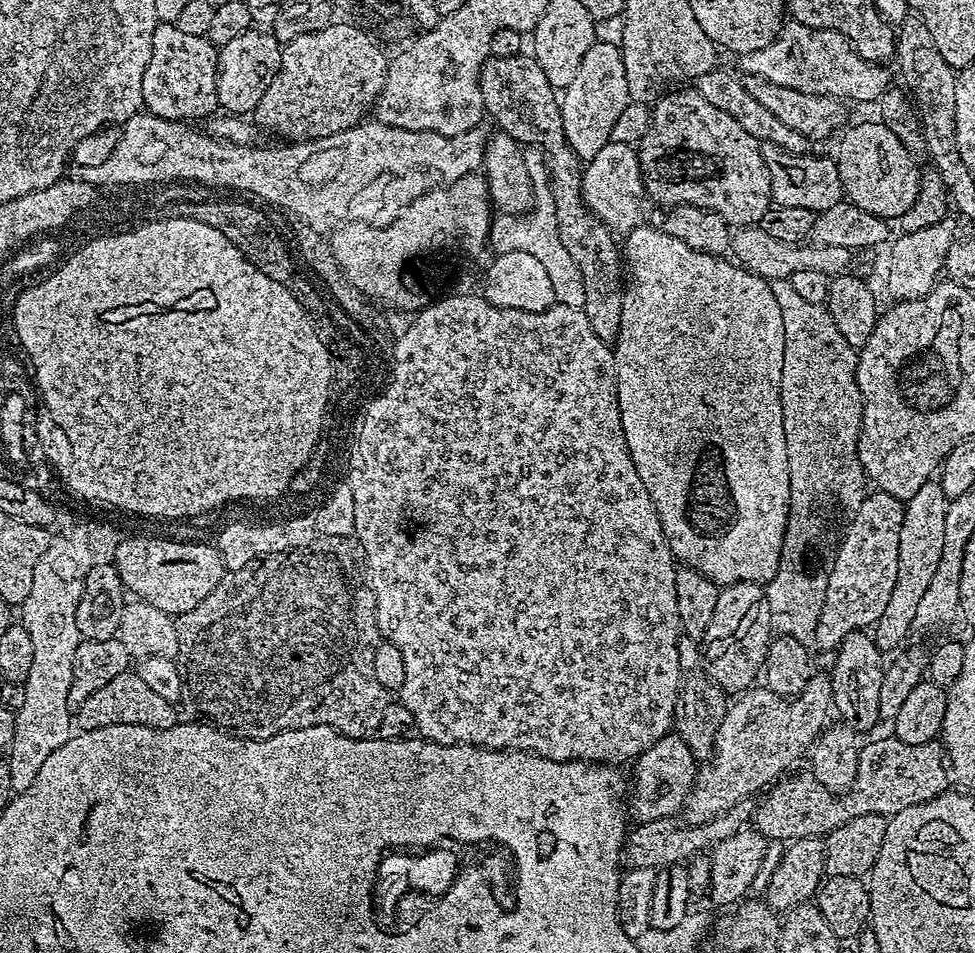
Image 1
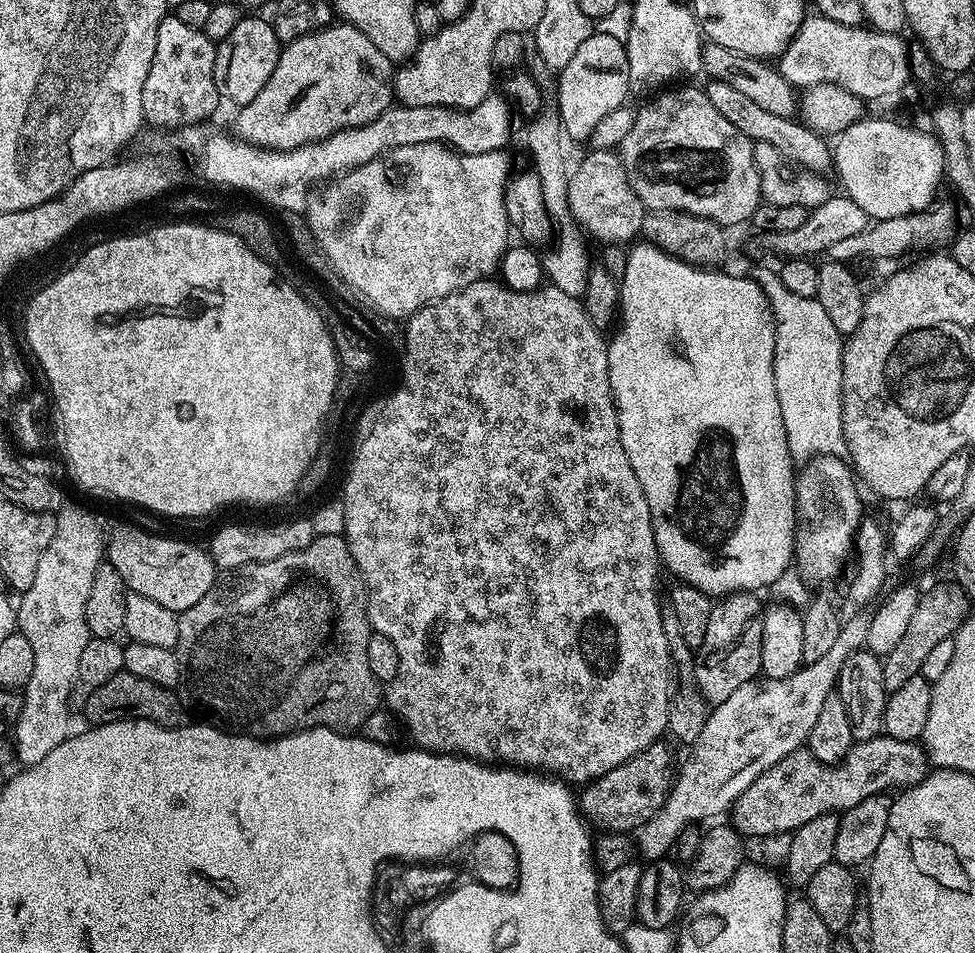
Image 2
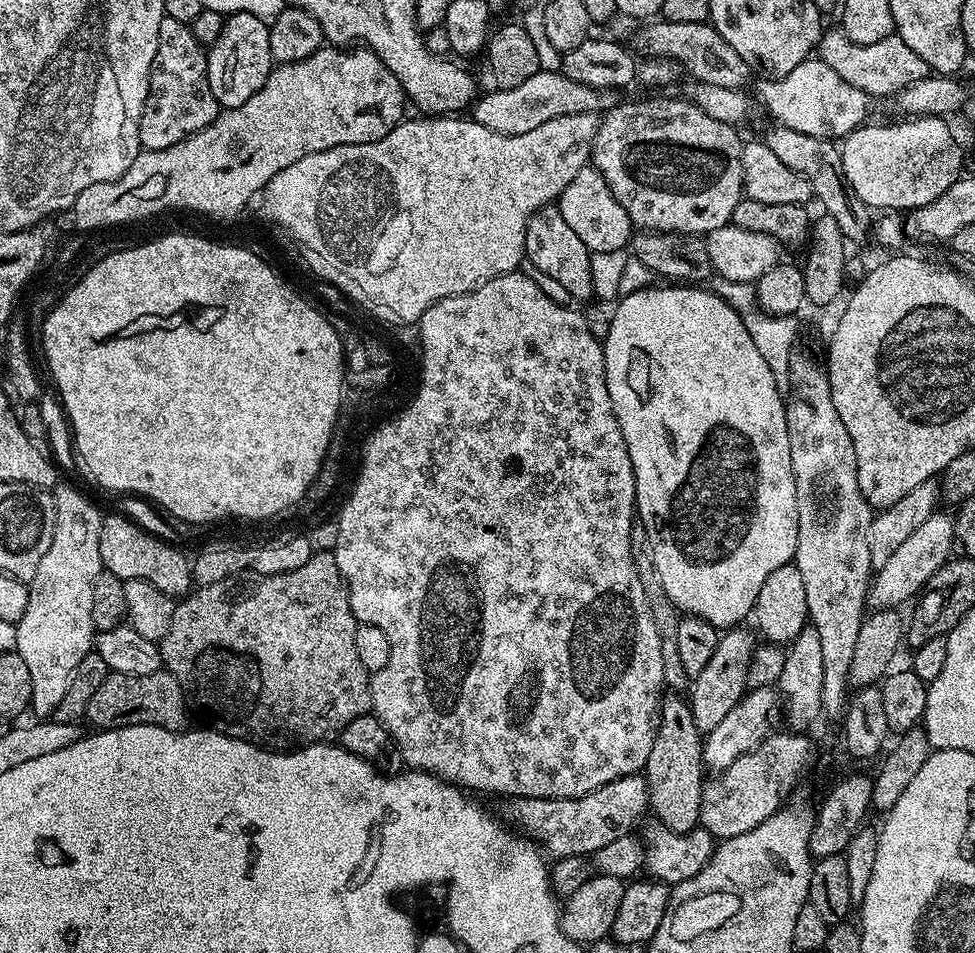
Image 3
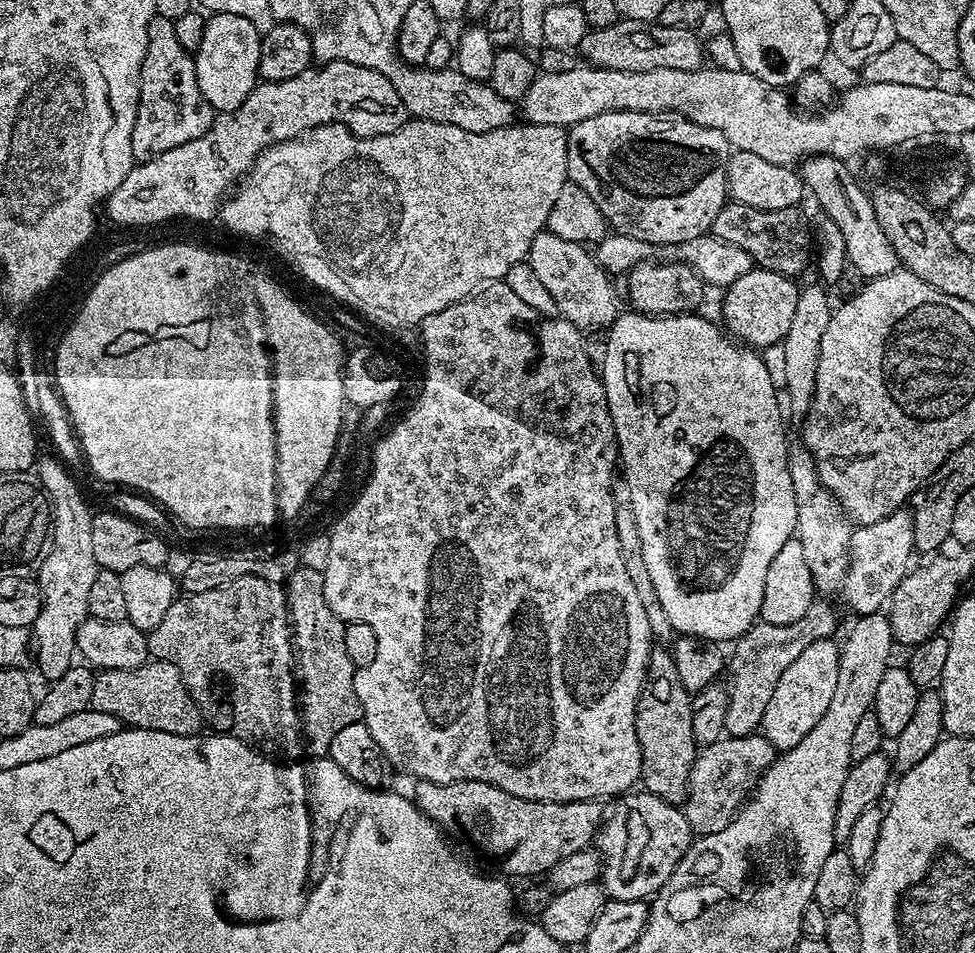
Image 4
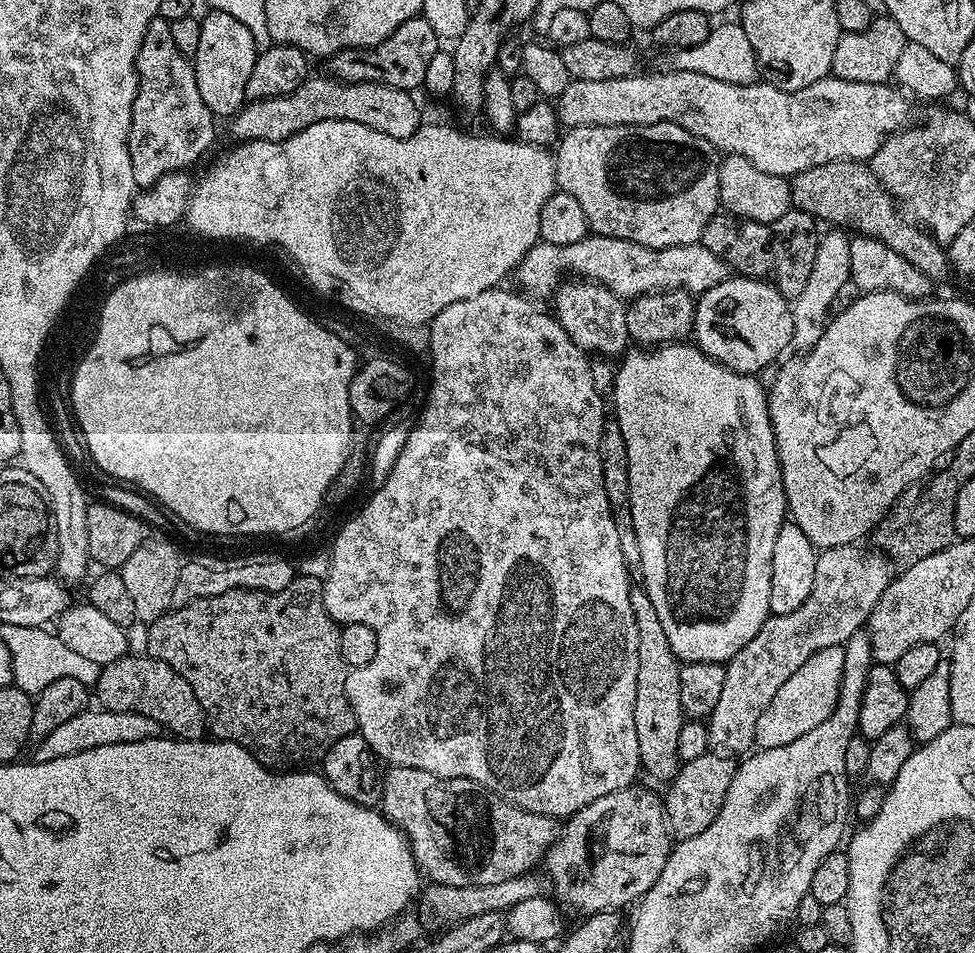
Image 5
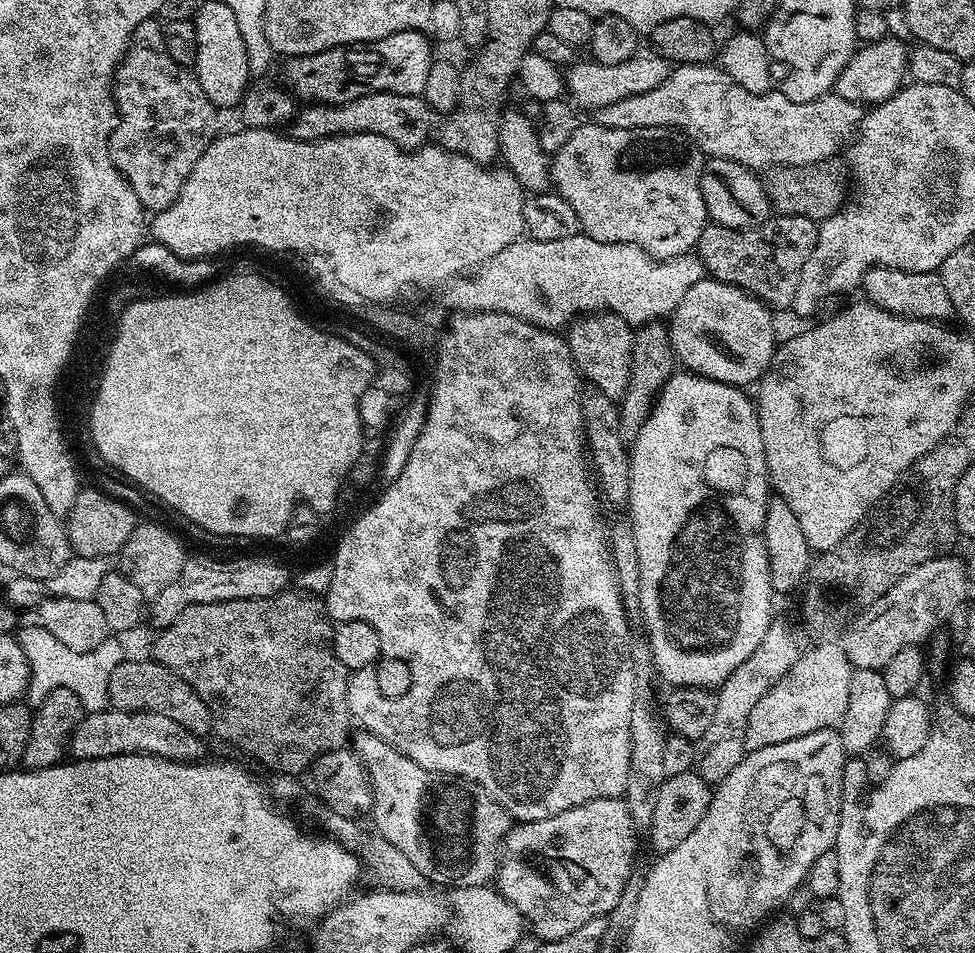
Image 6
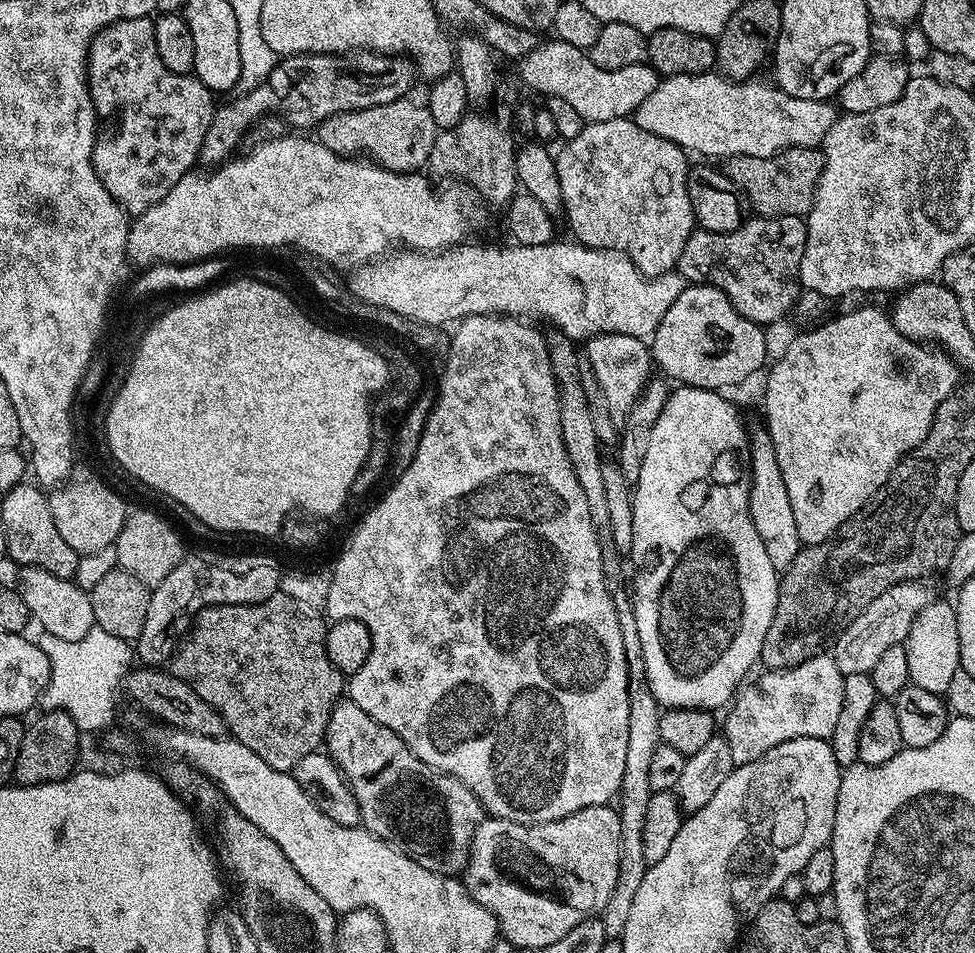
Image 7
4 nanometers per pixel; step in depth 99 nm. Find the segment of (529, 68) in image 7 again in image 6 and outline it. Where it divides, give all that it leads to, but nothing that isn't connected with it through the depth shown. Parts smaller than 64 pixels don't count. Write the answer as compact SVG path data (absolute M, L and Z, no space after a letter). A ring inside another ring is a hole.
M653 52L637 54L617 65L606 66L593 60L582 60L573 63L565 73L565 87L571 101L579 108L595 112L602 106L613 102L620 102L624 98L633 97L634 94L644 94L654 90L669 77L672 65L668 60Z

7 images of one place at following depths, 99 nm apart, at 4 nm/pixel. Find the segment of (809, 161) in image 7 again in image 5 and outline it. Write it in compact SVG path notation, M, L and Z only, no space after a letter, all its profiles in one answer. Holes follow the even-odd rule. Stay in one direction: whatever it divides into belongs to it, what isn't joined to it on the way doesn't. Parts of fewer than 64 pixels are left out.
M835 160L826 162L822 166L814 166L810 170L802 170L799 174L791 177L792 207L795 211L810 214L818 222L824 220L828 226L843 226L845 229L853 228L853 233L861 236L874 236L877 240L890 246L906 262L914 262L922 274L926 274L933 282L940 282L950 273L950 261L945 245L939 244L917 221L906 215L905 209L896 203L896 199L882 186L882 182L874 174L871 163L862 160Z

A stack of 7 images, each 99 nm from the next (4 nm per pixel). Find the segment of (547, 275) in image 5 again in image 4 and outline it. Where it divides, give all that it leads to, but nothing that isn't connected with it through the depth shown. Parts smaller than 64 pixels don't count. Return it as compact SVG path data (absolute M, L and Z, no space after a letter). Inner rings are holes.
M609 234L595 245L594 255L596 261L609 274L617 274L616 272L627 274L638 265L652 261L687 266L696 271L697 276L704 281L705 285L712 287L713 284L717 290L726 289L734 282L738 282L738 278L742 278L742 274L746 274L754 266L750 254L746 254L746 250L738 250L738 246L730 246L711 234L690 238L690 242L678 242L677 244L651 244L642 242L638 238Z

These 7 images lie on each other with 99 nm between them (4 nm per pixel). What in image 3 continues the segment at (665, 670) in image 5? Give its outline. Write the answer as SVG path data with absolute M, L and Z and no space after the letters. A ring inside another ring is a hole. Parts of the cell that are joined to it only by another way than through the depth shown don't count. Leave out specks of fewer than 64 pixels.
M668 694L661 699L658 705L658 719L656 721L656 733L654 742L650 746L650 758L646 762L642 773L648 787L648 807L651 815L659 823L666 825L675 832L689 832L700 823L700 811L702 810L702 794L706 783L706 768L704 765L704 746L702 734L698 726L694 726L694 714L687 699L680 694Z

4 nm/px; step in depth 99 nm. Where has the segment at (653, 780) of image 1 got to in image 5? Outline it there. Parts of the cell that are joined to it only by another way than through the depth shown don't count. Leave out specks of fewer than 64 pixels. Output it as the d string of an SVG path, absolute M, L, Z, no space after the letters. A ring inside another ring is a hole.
M392 766L387 770L389 772L385 771L382 776L384 789L382 790L379 807L384 813L385 820L389 820L408 840L408 844L412 847L412 857L416 860L416 867L420 869L427 879L429 876L429 881L432 884L445 884L446 886L458 886L459 888L465 888L466 886L494 886L498 882L506 882L506 878L518 878L522 874L533 871L543 861L545 854L550 850L550 846L554 846L554 842L560 837L561 825L553 817L522 810L518 806L514 806L509 800L503 800L498 794L487 791L481 784L473 780L467 780L466 778L443 780L440 776L430 774L421 768Z

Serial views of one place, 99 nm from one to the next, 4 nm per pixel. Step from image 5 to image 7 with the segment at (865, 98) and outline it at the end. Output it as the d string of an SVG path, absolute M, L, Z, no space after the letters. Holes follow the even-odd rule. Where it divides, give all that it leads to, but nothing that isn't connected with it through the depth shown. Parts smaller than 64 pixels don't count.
M716 70L702 74L665 76L659 81L657 89L638 106L634 119L638 126L642 126L642 130L650 130L650 134L658 134L658 138L666 138L689 153L697 152L700 158L766 158L783 152L785 148L820 148L823 145L826 134L830 126L834 126L838 115L837 109L831 108L831 103L810 98L794 98L783 92L779 86L767 88L764 84L756 83L730 80Z

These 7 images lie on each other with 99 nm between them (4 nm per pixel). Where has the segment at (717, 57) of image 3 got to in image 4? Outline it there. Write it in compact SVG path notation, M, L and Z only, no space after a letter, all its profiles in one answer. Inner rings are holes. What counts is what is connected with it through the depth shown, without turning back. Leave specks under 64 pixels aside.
M622 18L614 26L590 30L582 38L578 52L593 68L606 71L698 70L705 67L706 48L690 28L662 26L658 22Z

